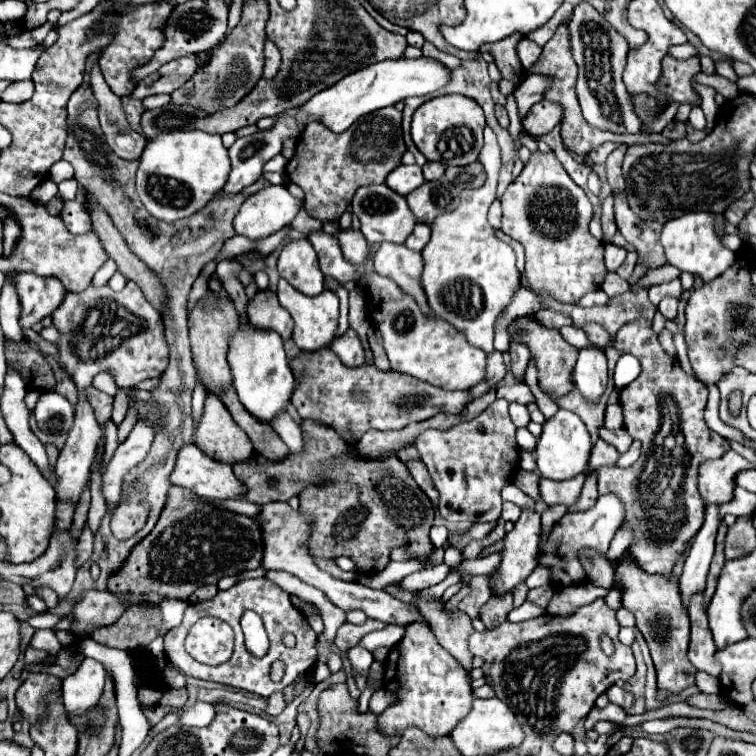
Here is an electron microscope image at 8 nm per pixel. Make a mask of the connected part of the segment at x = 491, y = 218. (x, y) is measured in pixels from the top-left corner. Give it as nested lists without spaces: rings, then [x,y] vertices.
[[[496,199],[496,201],[490,205],[488,211],[488,222],[494,227],[494,229],[500,227],[500,217],[502,217],[501,203]]]

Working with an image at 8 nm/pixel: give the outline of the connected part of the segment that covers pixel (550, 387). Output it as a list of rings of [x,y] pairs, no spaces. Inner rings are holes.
[[[534,321],[520,323],[524,343],[528,343],[538,363],[538,383],[546,393],[566,395],[572,389],[570,371],[576,365],[578,349],[566,343],[556,329],[544,329]]]

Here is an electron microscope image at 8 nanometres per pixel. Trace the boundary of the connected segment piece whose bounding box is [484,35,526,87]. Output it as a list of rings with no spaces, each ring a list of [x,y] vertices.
[[[510,35],[508,39],[502,39],[500,43],[484,45],[484,51],[492,53],[494,63],[500,69],[502,77],[512,81],[514,87],[520,87],[520,83],[524,83],[524,79],[526,79],[526,71],[520,65],[520,59],[516,53],[516,45],[520,39],[522,39],[520,35]]]

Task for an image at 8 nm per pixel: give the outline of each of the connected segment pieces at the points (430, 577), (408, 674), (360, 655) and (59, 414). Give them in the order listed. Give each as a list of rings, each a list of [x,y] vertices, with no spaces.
[[[442,563],[434,569],[426,569],[426,571],[418,571],[418,573],[412,573],[408,577],[402,579],[400,587],[404,587],[406,591],[416,591],[416,589],[426,589],[426,587],[432,587],[436,583],[440,583],[444,577],[448,575],[448,567]]]
[[[420,621],[408,625],[404,639],[388,653],[384,661],[384,689],[396,695],[396,701],[378,715],[378,729],[388,737],[402,735],[408,727],[418,727],[432,737],[450,735],[468,715],[474,701],[470,679],[460,663],[438,645],[432,629]]]
[[[350,649],[348,651],[348,659],[350,659],[350,667],[352,667],[352,673],[365,674],[370,667],[370,663],[374,661],[372,653],[366,651],[366,649]]]
[[[52,391],[52,393],[40,395],[34,407],[34,417],[36,417],[38,429],[46,433],[68,433],[74,421],[74,409],[66,397]]]

